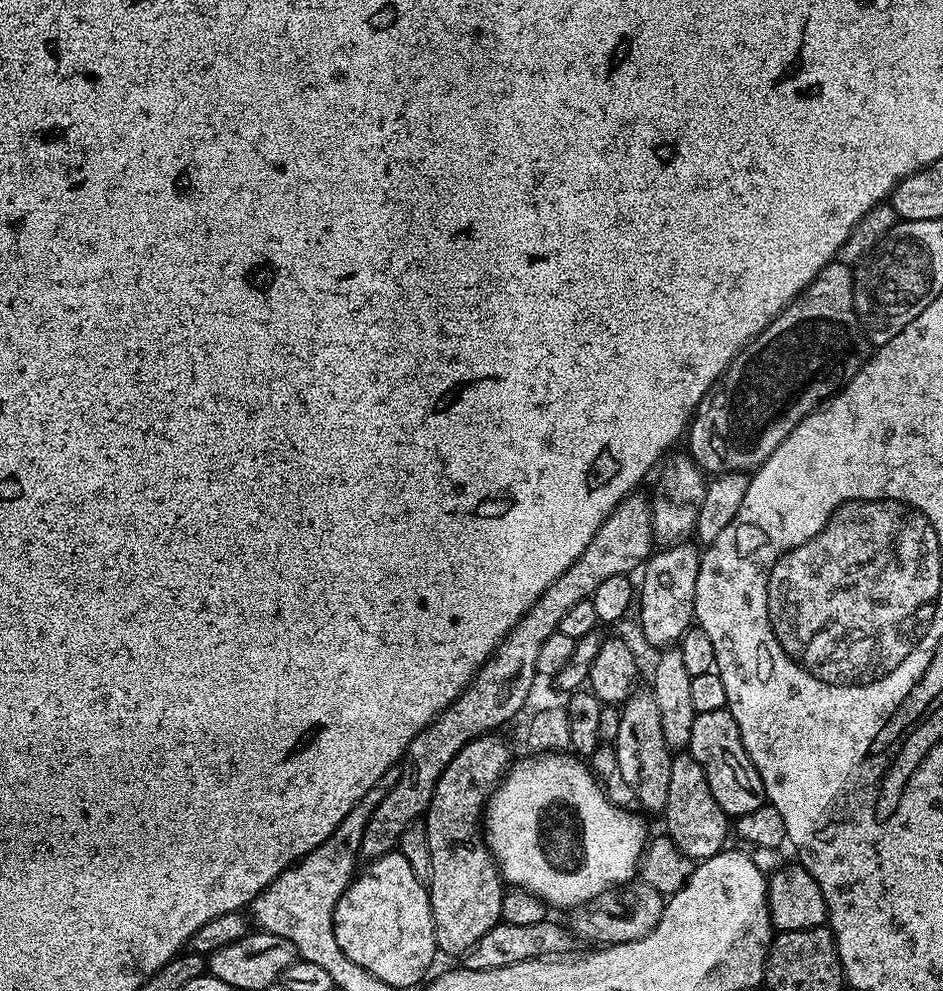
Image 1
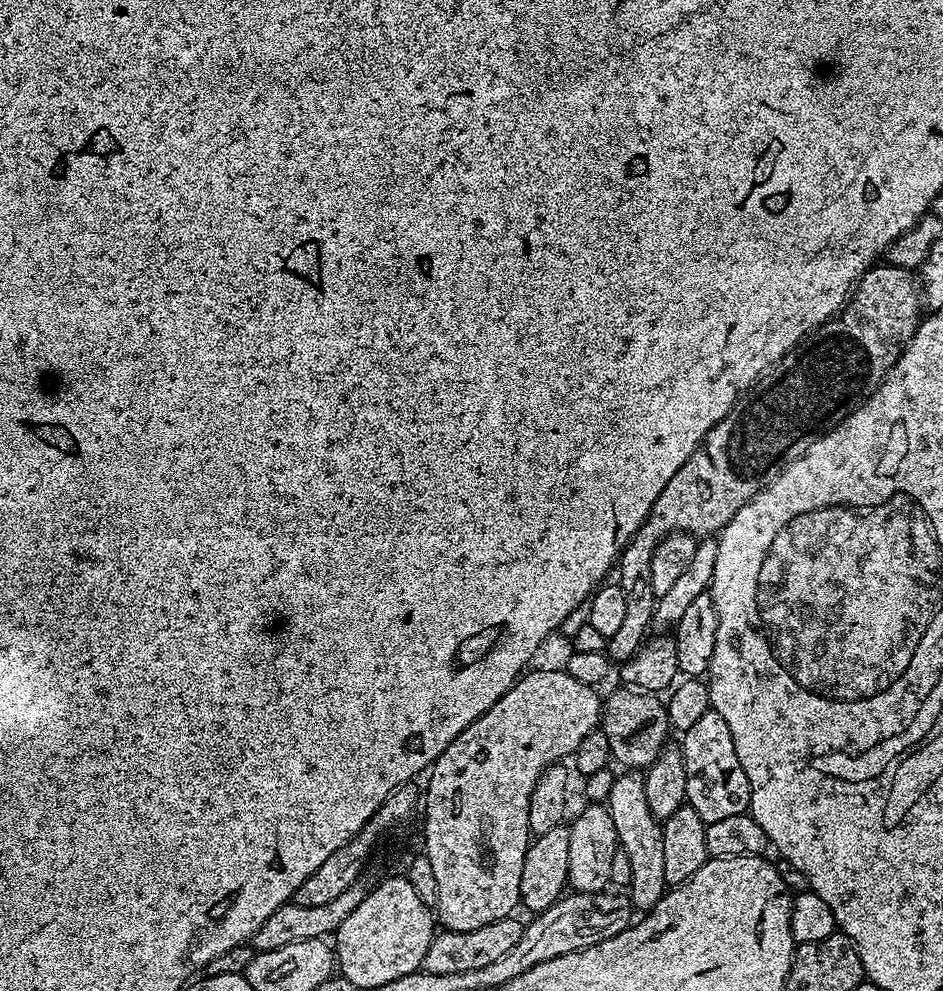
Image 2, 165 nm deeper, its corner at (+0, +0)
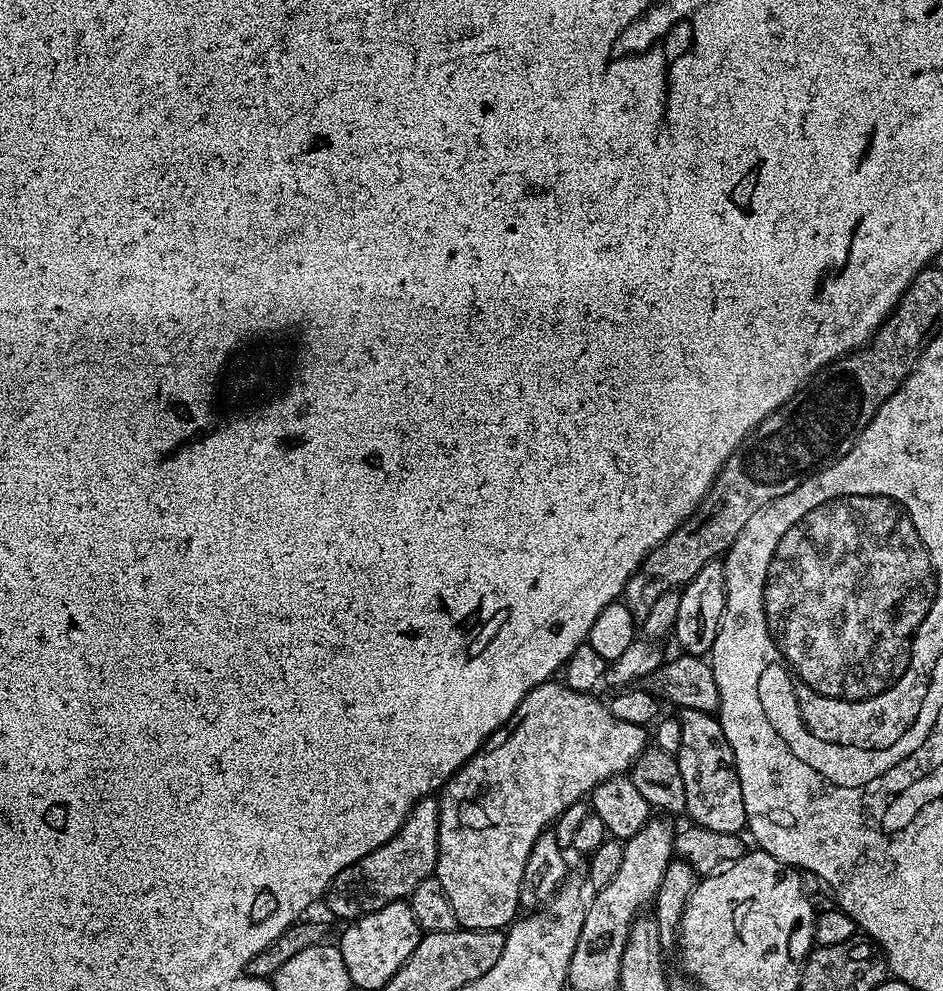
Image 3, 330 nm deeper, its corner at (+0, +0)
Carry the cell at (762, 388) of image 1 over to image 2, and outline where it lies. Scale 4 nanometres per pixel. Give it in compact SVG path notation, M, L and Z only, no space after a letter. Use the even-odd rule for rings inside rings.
M887 262L873 266L861 275L852 289L847 304L827 320L821 328L805 336L795 348L791 348L777 364L772 365L747 394L741 395L736 405L708 431L706 438L686 458L684 465L666 482L662 494L654 502L644 525L630 538L618 557L618 583L628 595L626 614L618 631L607 637L606 655L609 661L631 660L645 643L650 632L652 612L658 597L650 586L650 562L654 550L662 538L672 532L687 532L697 538L708 538L728 525L730 518L746 506L768 484L773 484L788 465L802 458L819 436L824 436L845 420L871 396L872 391L888 376L888 371L898 362L904 348L916 337L916 327L922 319L922 293L917 277L909 269L896 268Z

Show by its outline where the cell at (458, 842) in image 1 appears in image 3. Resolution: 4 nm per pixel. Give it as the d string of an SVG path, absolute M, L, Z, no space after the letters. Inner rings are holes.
M549 682L539 684L537 688L531 688L526 694L526 698L522 698L518 710L514 710L514 714L504 723L504 727L484 741L484 747L478 749L451 776L439 793L440 826L438 828L438 842L440 843L440 849L438 850L434 875L438 878L438 882L442 882L447 896L450 897L450 906L454 906L454 918L458 918L460 928L475 928L477 932L507 929L517 919L518 913L516 911L519 910L520 912L522 908L520 887L526 870L526 858L530 858L530 850L534 850L534 842L538 842L540 835L549 826L555 825L556 821L560 819L560 815L570 806L574 806L574 802L584 800L599 784L606 782L610 777L627 773L636 763L636 759L644 753L645 748L649 747L650 732L647 727L634 726L634 722L622 722L618 718L614 718L614 714L608 708L607 703L603 699L601 701L595 700L594 697L595 695L569 688L563 682Z

